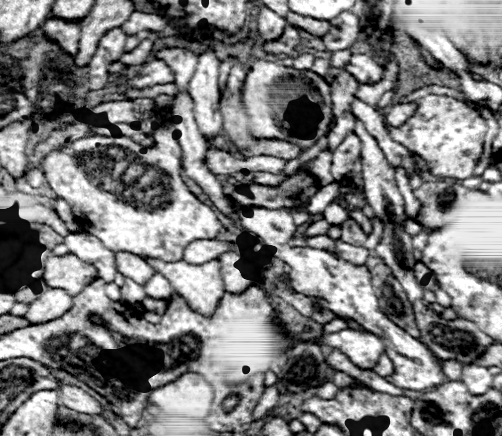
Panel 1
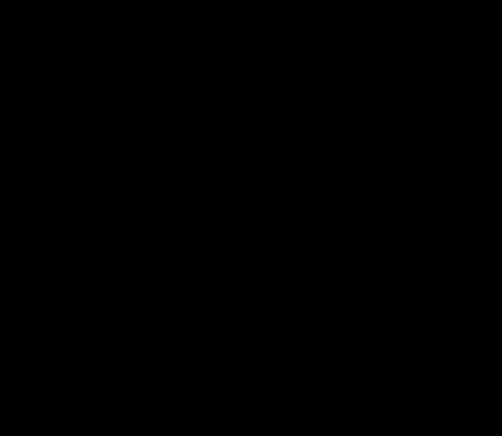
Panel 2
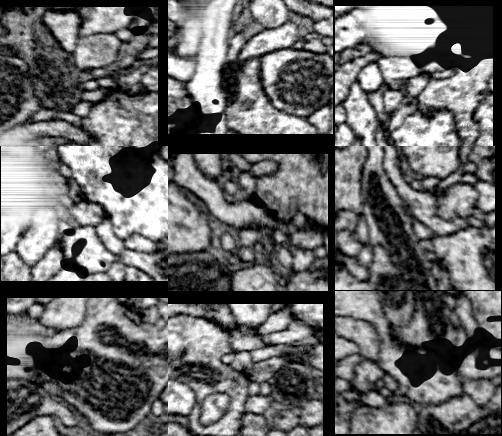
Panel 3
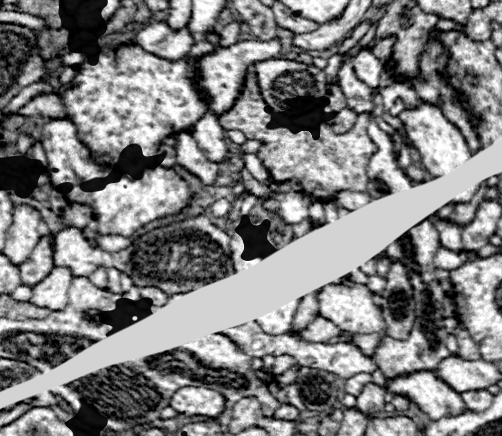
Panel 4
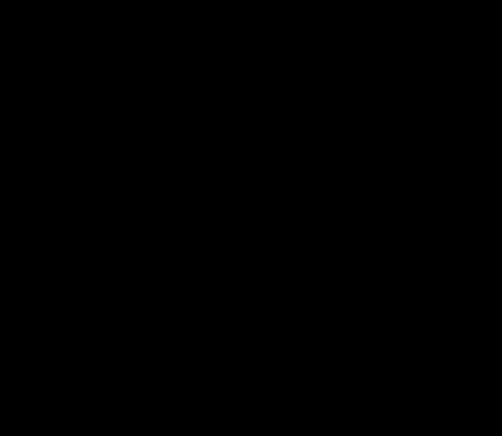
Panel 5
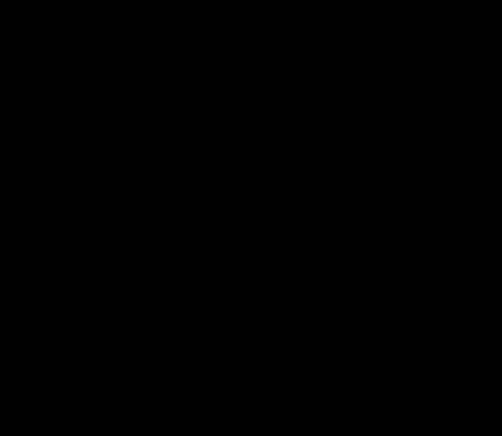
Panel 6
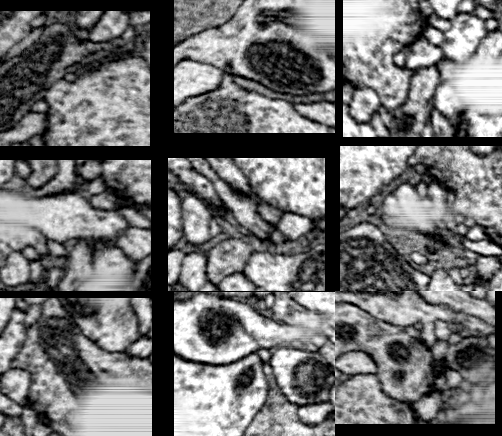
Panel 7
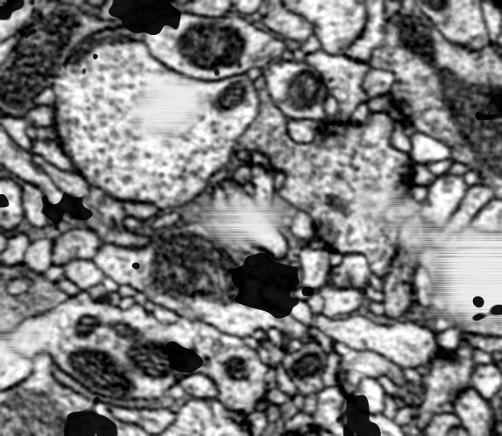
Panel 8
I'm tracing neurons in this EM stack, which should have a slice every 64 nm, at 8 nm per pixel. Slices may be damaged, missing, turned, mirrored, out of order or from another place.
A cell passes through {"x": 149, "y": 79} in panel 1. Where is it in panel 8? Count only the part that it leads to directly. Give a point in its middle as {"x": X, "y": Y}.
{"x": 216, "y": 51}

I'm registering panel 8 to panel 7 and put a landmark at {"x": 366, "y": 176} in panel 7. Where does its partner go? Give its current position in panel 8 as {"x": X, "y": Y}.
{"x": 187, "y": 169}

